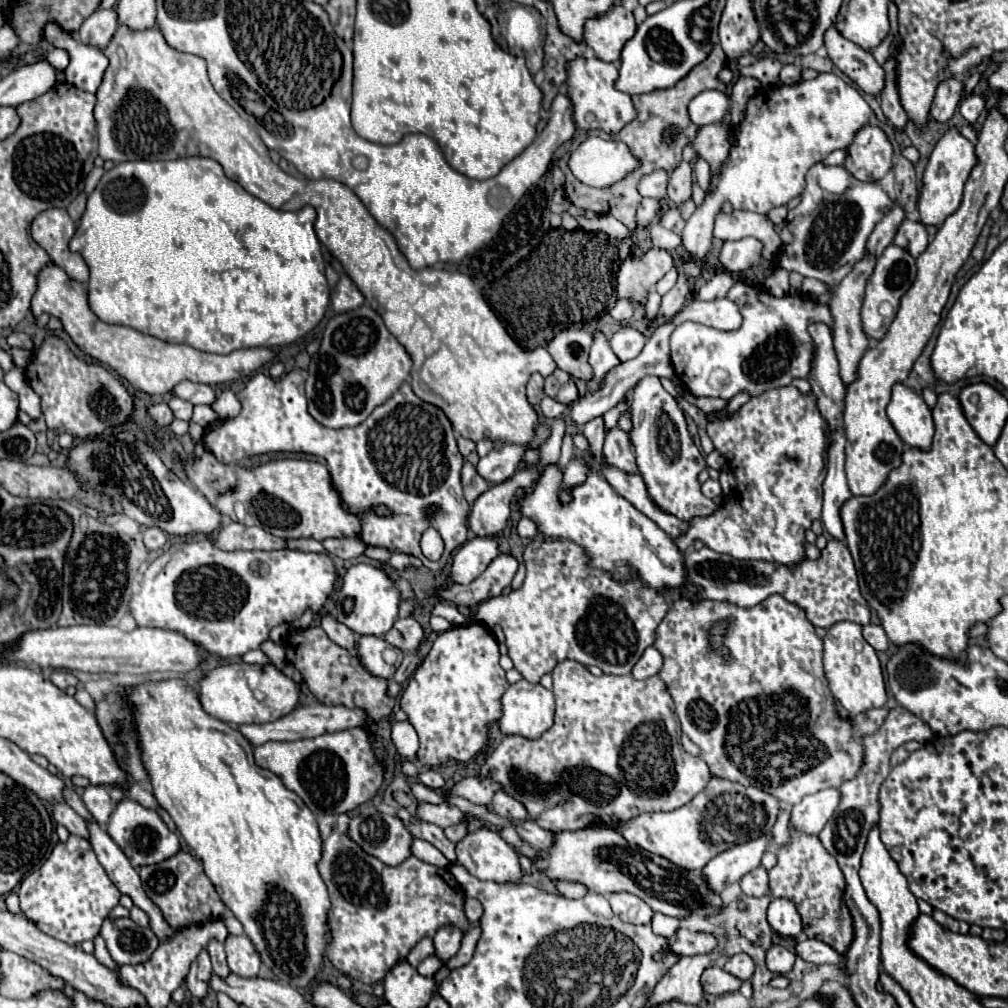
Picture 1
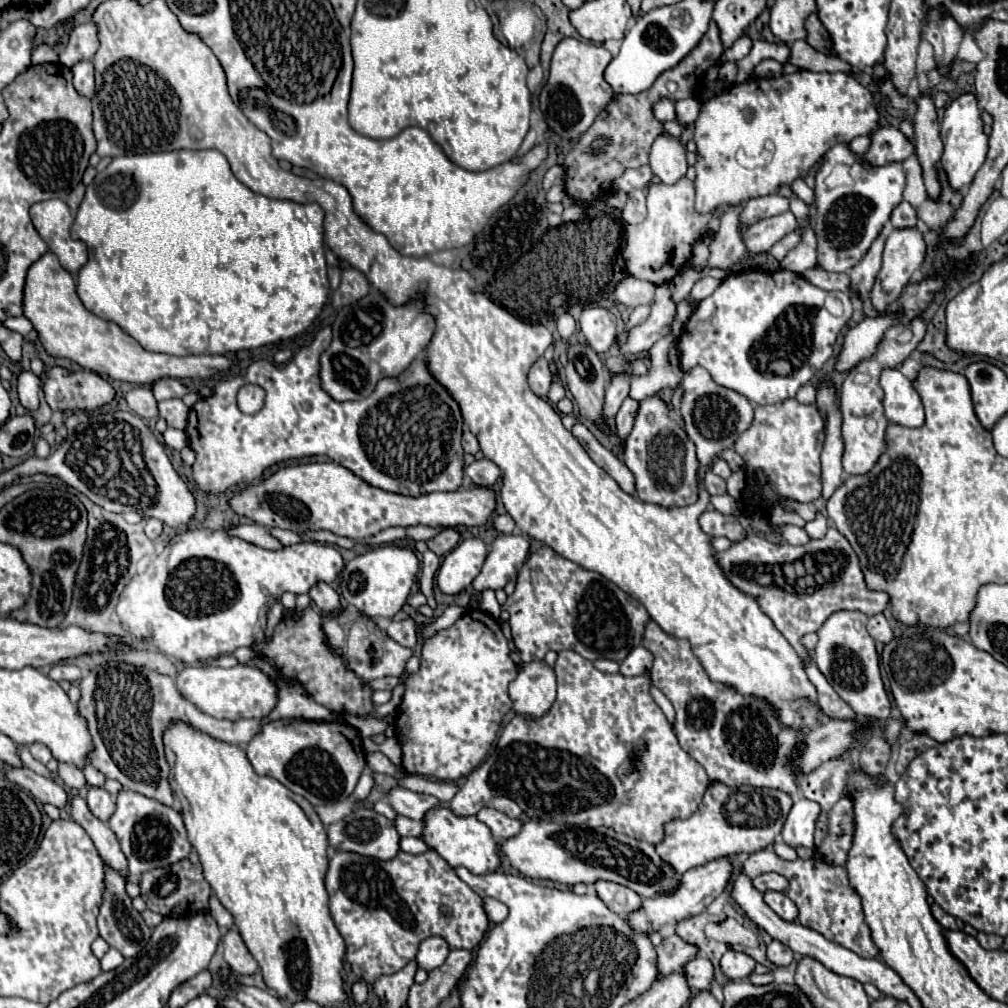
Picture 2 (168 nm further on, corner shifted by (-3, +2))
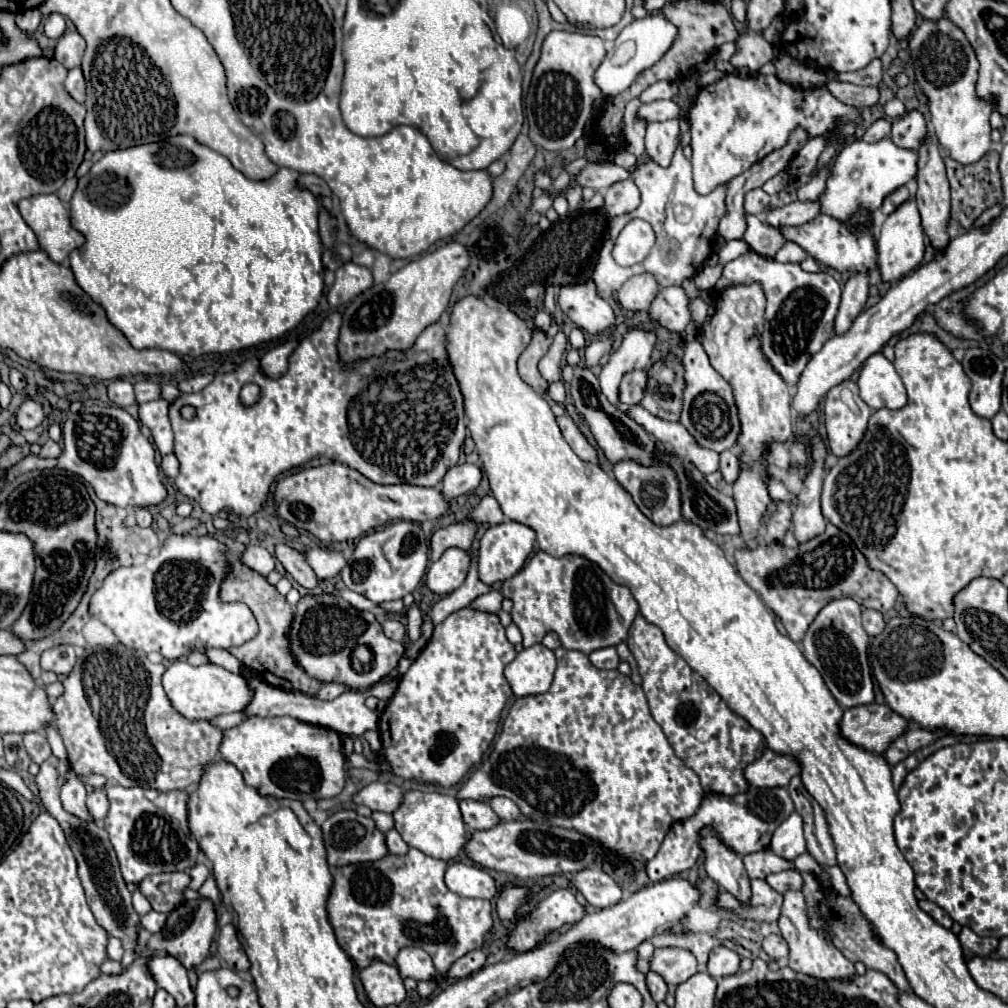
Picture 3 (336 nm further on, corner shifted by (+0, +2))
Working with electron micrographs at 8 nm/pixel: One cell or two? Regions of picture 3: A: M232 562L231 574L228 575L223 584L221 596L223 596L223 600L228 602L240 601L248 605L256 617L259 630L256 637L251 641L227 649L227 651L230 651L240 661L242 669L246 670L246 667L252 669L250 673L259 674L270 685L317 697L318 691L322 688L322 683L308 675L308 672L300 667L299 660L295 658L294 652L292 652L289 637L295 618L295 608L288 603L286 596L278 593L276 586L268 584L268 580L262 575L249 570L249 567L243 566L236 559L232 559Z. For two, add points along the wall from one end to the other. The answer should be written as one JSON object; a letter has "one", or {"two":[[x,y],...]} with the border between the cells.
{"A":"one"}

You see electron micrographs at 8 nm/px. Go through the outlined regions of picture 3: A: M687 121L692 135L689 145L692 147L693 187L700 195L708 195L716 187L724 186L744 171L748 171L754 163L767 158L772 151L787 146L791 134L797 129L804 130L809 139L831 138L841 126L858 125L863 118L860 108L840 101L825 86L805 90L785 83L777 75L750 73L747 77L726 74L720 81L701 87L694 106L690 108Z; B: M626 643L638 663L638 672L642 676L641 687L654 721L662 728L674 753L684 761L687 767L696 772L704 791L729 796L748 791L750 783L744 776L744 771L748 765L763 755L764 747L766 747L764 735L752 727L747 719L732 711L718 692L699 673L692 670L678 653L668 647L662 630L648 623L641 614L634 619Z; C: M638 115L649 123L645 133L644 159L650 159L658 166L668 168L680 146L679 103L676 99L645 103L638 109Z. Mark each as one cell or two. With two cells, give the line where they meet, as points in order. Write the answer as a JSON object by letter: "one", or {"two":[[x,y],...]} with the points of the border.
{"A":"one","B":"one","C":{"two":[[678,120],[671,118],[649,123]]}}

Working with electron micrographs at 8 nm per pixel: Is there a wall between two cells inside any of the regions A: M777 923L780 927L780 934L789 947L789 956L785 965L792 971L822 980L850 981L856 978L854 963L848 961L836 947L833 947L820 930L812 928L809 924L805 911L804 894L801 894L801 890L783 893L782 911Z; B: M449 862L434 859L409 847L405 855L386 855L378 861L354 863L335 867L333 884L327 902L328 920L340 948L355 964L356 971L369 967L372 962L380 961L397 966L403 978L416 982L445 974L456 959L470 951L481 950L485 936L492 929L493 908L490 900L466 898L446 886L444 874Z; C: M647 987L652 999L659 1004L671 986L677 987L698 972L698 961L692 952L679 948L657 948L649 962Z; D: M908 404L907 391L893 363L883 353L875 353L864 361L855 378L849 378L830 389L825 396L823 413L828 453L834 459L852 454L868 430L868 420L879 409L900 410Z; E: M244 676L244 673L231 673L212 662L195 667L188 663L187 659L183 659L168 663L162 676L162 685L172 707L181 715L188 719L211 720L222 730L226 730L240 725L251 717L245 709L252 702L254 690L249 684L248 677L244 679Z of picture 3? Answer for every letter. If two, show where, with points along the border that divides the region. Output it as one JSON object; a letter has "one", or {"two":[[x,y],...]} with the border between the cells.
{"A":"one","B":{"two":[[396,965],[397,953],[404,946],[420,946],[431,956],[433,966],[438,974]]},"C":{"two":[[650,966],[660,975],[670,986]]},"D":{"two":[[855,378],[858,395],[873,411]]},"E":{"two":[[244,712],[234,711],[220,714],[210,719]]}}

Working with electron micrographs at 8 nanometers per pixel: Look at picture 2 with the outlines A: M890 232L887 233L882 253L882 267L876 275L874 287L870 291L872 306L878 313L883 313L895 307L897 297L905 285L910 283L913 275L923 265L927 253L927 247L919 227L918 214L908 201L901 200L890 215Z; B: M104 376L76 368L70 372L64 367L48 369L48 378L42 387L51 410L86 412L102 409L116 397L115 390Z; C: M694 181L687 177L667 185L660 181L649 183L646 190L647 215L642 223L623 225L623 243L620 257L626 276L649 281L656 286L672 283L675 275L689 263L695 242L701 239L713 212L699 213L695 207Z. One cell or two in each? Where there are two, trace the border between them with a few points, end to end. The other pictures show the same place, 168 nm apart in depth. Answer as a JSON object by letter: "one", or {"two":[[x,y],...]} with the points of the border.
{"A":{"two":[[918,226],[904,227],[891,228]]},"B":"one","C":"one"}

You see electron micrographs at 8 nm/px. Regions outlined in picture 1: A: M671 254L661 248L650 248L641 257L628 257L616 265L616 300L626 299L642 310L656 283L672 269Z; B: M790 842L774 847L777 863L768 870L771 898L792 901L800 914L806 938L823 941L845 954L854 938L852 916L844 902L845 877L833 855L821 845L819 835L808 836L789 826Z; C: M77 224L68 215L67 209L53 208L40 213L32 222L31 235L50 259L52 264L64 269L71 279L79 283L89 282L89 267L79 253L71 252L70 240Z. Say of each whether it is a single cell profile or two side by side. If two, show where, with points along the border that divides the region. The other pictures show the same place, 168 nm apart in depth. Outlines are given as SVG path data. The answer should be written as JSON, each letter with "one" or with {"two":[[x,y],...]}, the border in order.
{"A":"one","B":"one","C":"one"}

